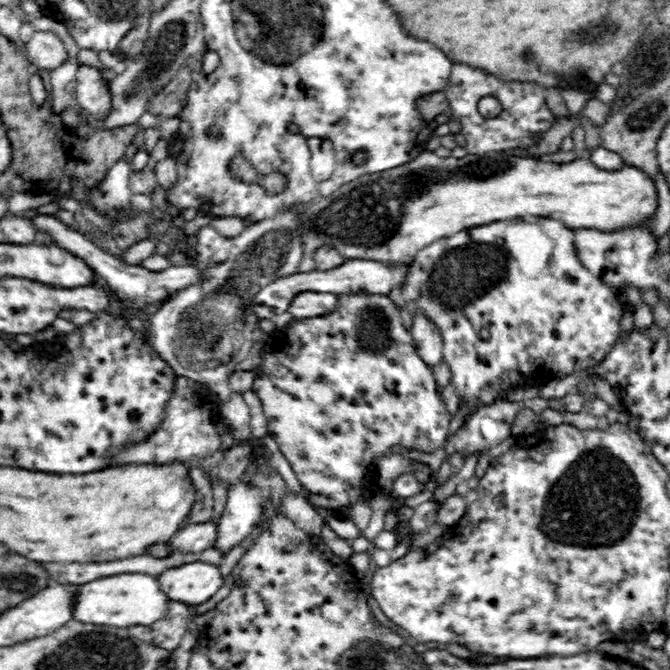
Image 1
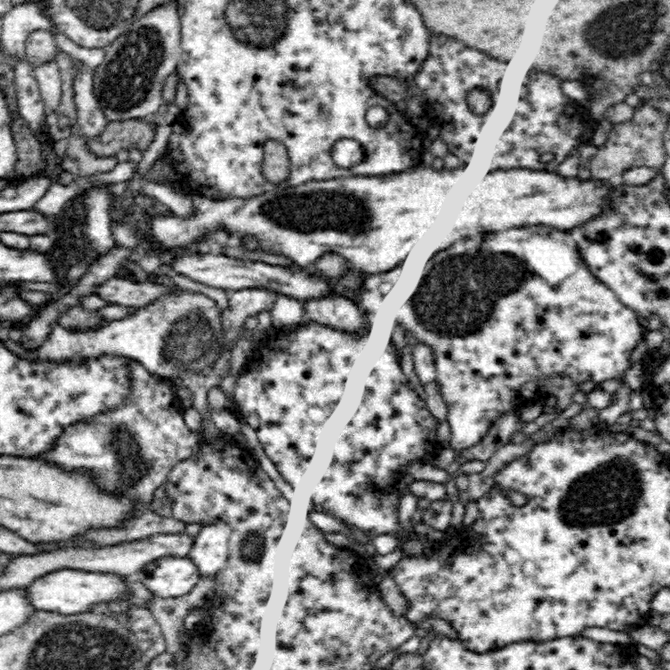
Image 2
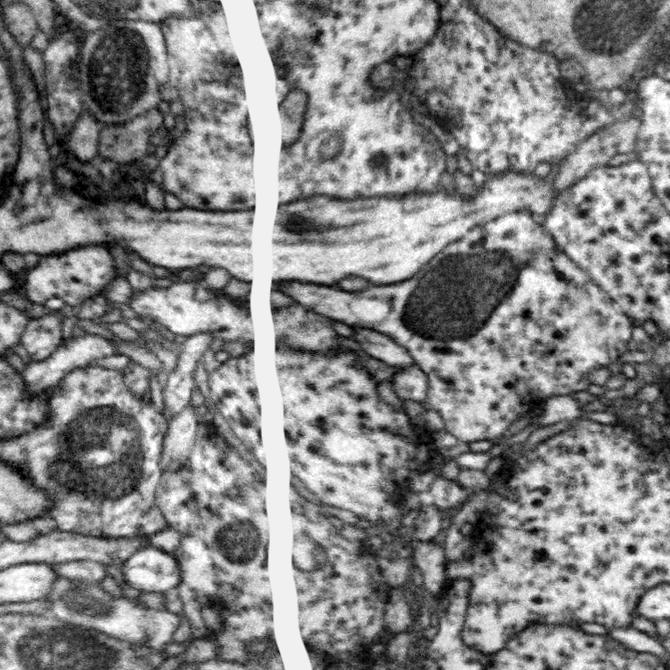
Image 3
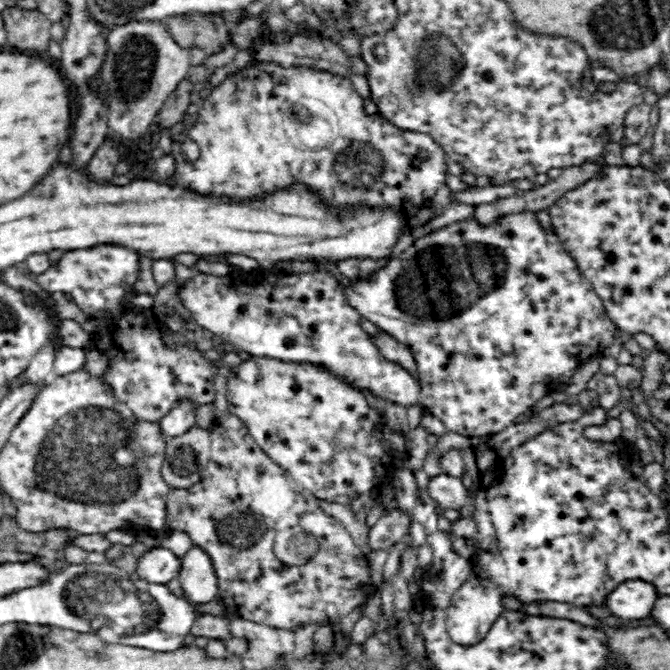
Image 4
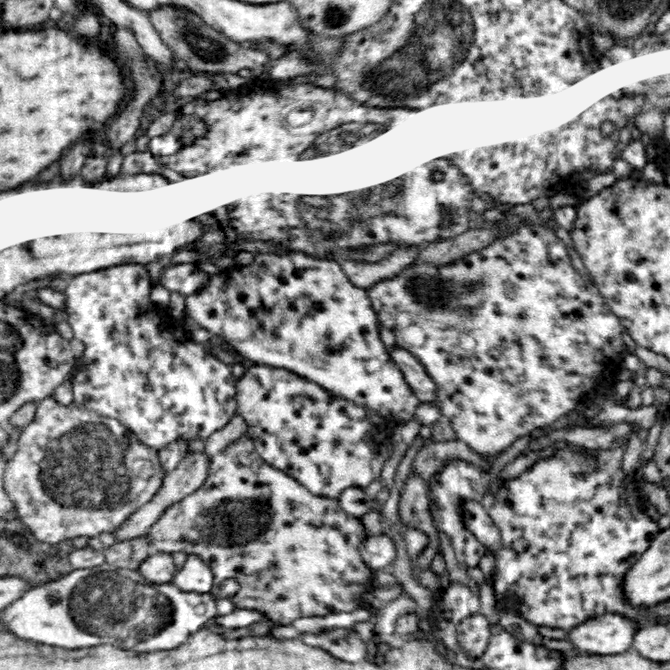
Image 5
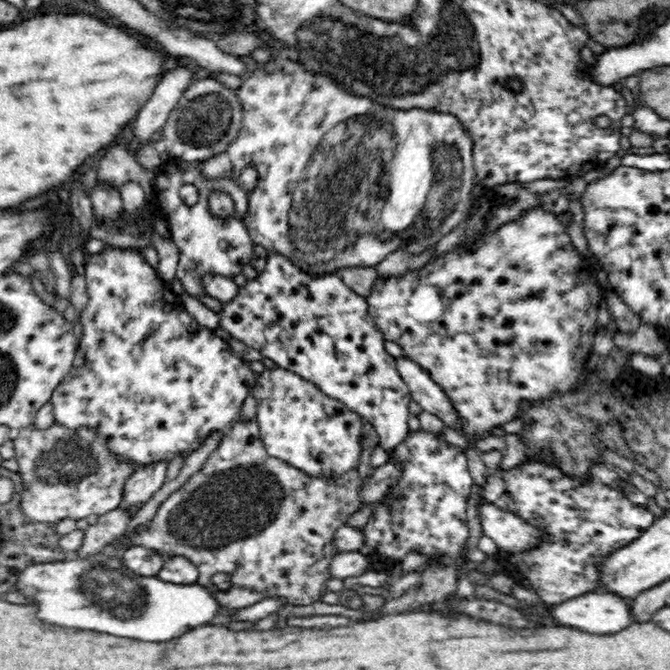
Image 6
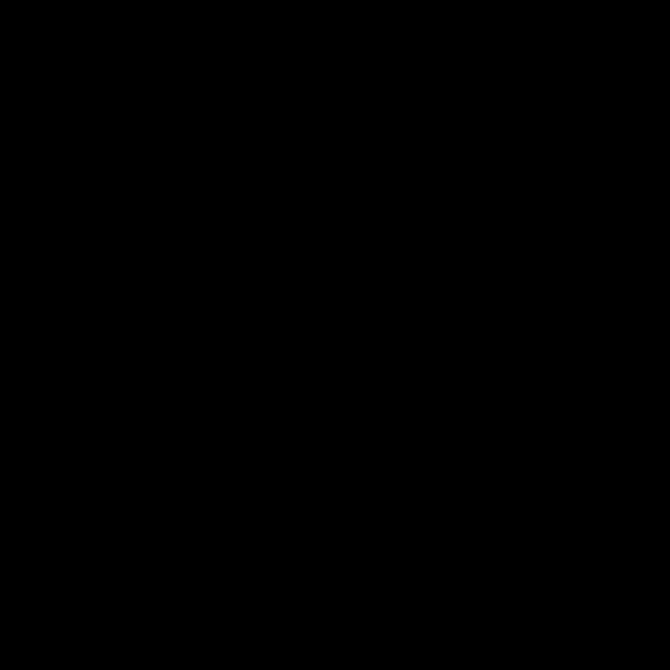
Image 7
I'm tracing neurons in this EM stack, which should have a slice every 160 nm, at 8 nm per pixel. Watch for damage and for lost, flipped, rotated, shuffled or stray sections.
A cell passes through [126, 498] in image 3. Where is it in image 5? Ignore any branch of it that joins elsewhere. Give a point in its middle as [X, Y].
[81, 475]

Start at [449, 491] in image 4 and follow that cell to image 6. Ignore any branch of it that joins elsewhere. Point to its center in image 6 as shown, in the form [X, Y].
[515, 535]

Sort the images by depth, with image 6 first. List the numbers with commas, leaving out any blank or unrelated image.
6, 5, 4, 3, 2, 1

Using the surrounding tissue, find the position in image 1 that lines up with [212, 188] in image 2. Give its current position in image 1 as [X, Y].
[219, 198]

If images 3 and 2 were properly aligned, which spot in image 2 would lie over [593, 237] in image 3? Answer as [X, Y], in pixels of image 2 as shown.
[611, 246]

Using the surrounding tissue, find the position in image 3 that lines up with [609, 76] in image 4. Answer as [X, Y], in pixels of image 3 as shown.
[598, 74]

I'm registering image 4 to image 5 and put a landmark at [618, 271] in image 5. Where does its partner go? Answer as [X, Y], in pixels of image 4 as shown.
[607, 250]

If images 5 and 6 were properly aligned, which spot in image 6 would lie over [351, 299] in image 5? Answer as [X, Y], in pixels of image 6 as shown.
[344, 306]

